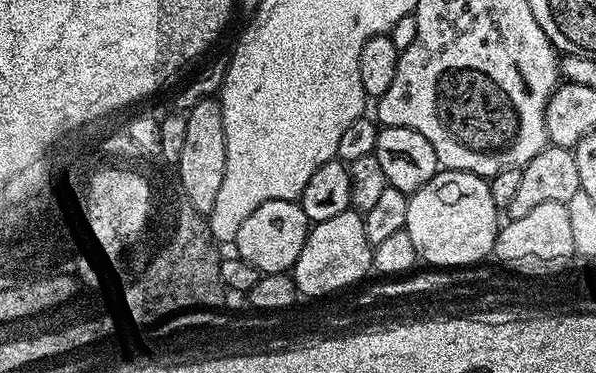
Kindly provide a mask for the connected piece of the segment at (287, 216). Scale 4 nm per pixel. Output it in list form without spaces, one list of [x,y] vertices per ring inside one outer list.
[[[266,200],[266,204],[258,204],[258,208],[254,208],[246,220],[242,220],[242,228],[238,228],[234,243],[235,253],[246,260],[246,264],[260,271],[261,275],[287,274],[298,260],[302,244],[306,244],[309,229],[308,217],[306,212],[302,212],[299,201]]]

